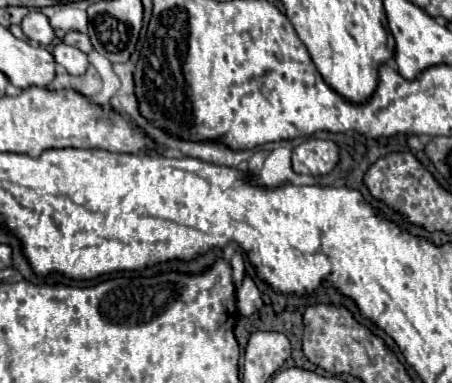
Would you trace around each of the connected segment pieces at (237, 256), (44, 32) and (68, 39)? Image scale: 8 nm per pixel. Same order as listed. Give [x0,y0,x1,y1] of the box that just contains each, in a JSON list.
[[230,250,244,288],[20,10,54,46],[64,32,92,54]]

